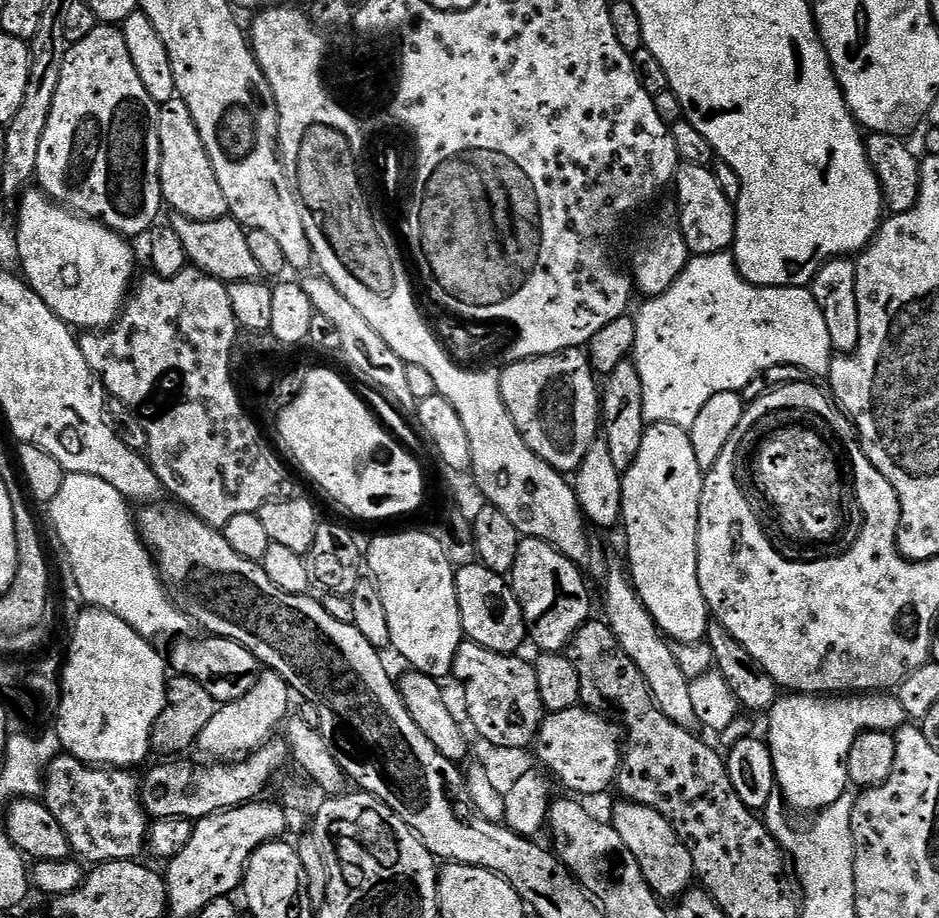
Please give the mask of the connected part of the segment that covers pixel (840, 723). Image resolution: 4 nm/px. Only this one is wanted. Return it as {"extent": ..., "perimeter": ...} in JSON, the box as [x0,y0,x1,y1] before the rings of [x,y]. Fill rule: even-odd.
{"extent":[766,694,909,814],"perimeter":[[[784,694],[772,705],[766,719],[766,743],[772,752],[779,795],[789,809],[797,808],[811,814],[823,812],[849,791],[848,755],[850,746],[854,746],[859,736],[866,732],[895,733],[897,728],[909,723],[906,710],[902,710],[902,702],[896,694],[844,694],[839,698],[829,698],[824,694]]]}

